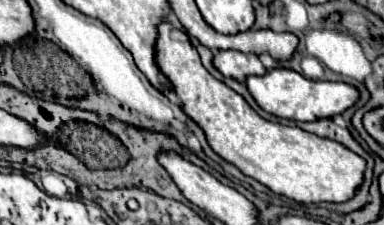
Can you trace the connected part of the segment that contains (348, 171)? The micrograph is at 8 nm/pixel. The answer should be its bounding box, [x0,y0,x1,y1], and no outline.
[154,21,366,203]

